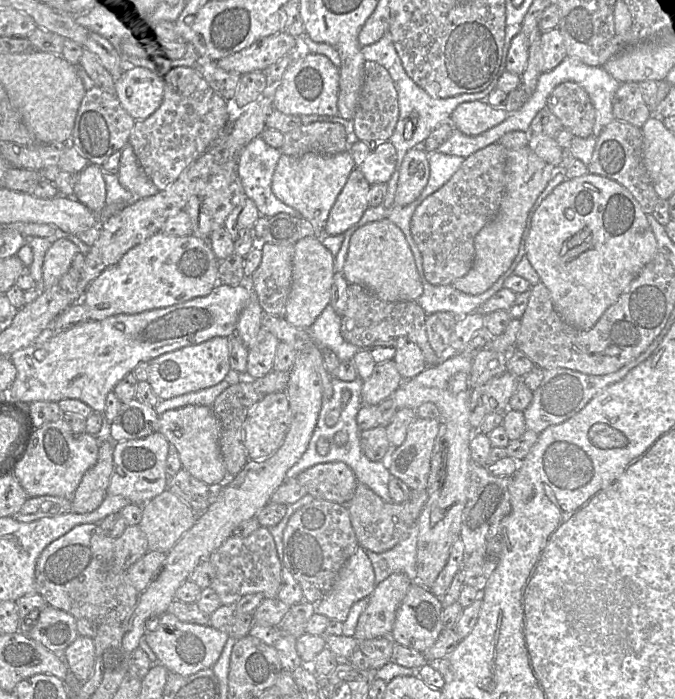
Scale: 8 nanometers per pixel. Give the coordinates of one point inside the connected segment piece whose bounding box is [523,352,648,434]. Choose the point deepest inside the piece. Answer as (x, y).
(563, 392)

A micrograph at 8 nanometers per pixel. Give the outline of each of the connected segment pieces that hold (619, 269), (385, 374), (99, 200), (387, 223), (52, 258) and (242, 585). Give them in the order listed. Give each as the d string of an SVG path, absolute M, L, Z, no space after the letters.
M586 174L567 179L537 207L525 242L526 257L550 292L560 317L571 326L588 330L627 290L639 272L658 253L656 236L647 215L632 193L618 182Z
M393 360L376 364L371 375L363 381L362 403L378 406L382 401L393 395L402 381L403 378Z
M89 164L77 176L74 198L96 214L106 206L106 182L102 167Z
M387 218L367 223L353 233L343 276L348 284L363 285L385 302L416 301L423 293L415 259L405 235Z
M68 238L55 241L47 250L42 266L42 290L57 285L61 277L72 266L78 247Z
M260 526L247 537L229 537L208 558L215 567L215 577L209 586L218 595L222 605L234 606L243 596L261 594L265 599L277 598L281 588L282 563L277 554L276 544L268 528Z

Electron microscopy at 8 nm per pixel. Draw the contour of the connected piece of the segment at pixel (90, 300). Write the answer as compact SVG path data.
M158 232L130 249L118 263L104 270L87 288L82 298L89 320L100 321L120 314L139 314L144 311L165 308L207 296L218 281L219 260L209 242L195 236L171 236Z

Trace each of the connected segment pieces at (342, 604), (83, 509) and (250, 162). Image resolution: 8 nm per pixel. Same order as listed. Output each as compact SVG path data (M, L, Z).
M359 546L341 569L331 591L316 604L315 613L344 623L351 607L369 597L375 587L372 562Z
M99 441L97 462L84 474L73 494L71 512L90 513L102 504L113 473L113 453L114 442Z
M260 136L255 137L239 155L238 175L246 196L254 201L260 216L270 218L286 213L302 217L272 192L272 177L281 154L278 148L268 145Z

